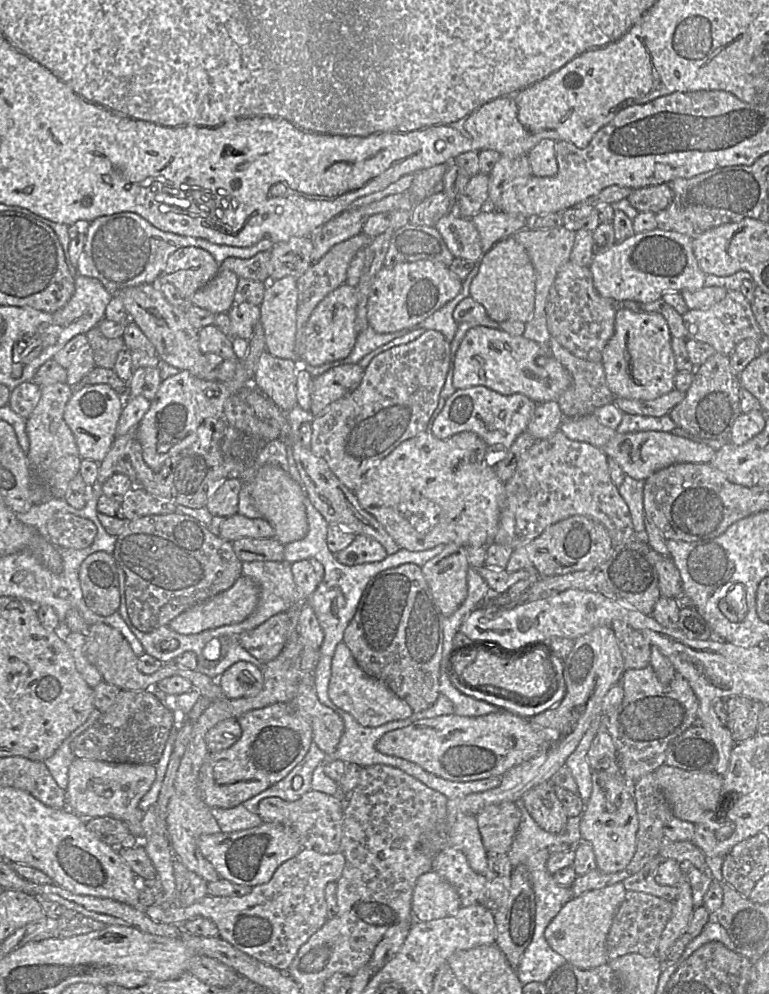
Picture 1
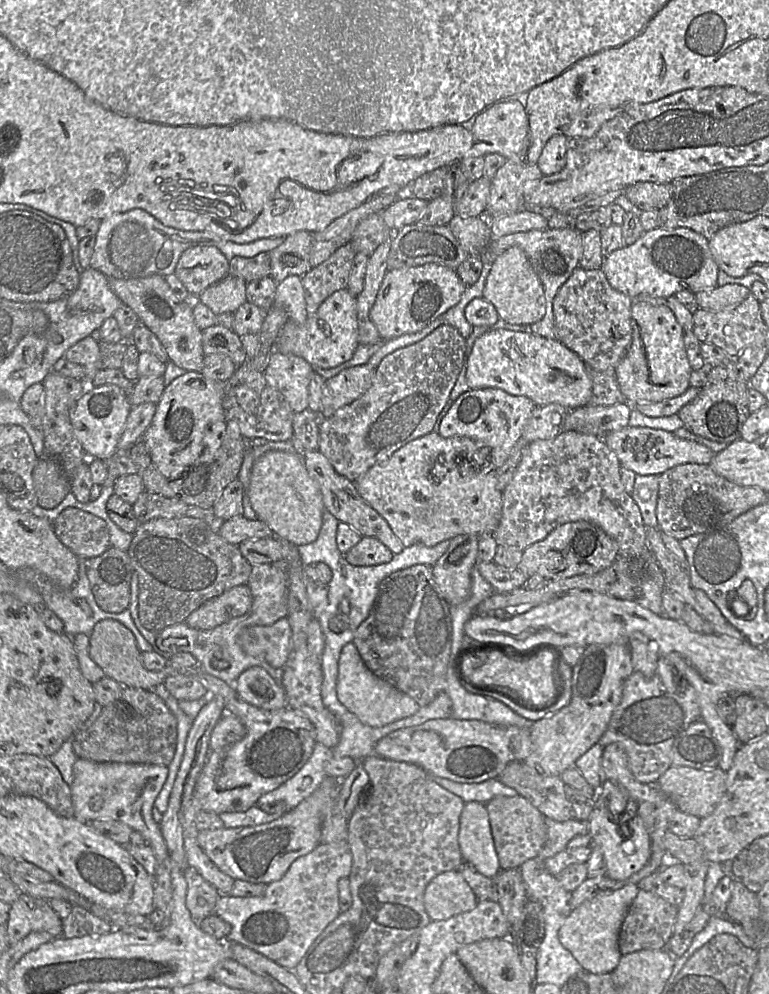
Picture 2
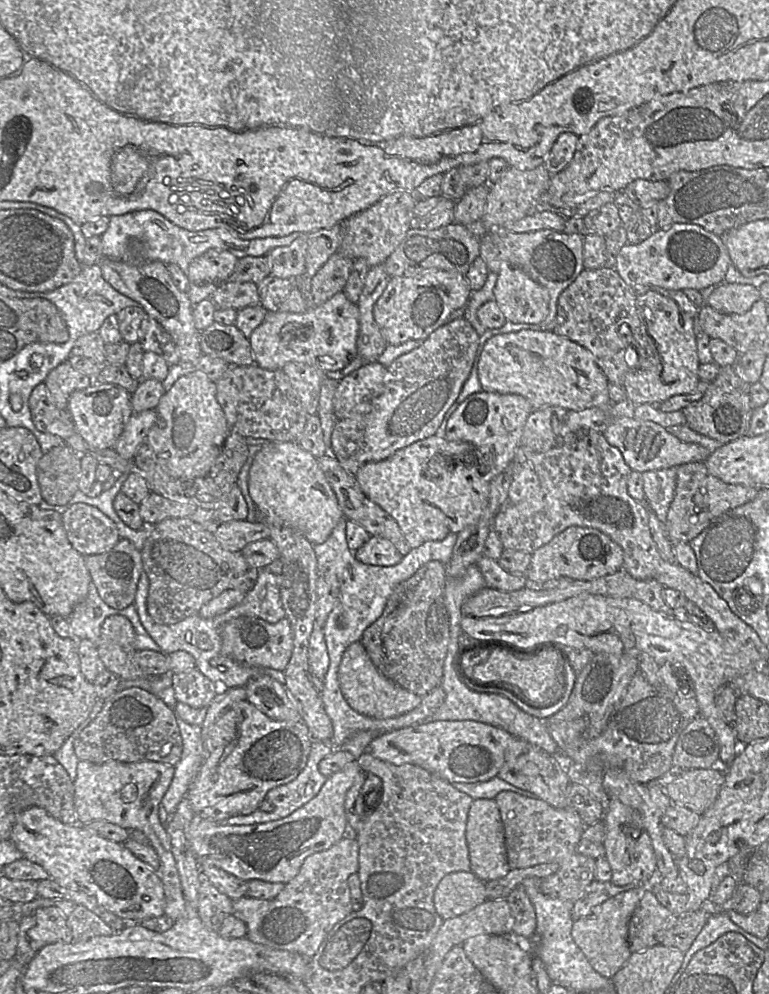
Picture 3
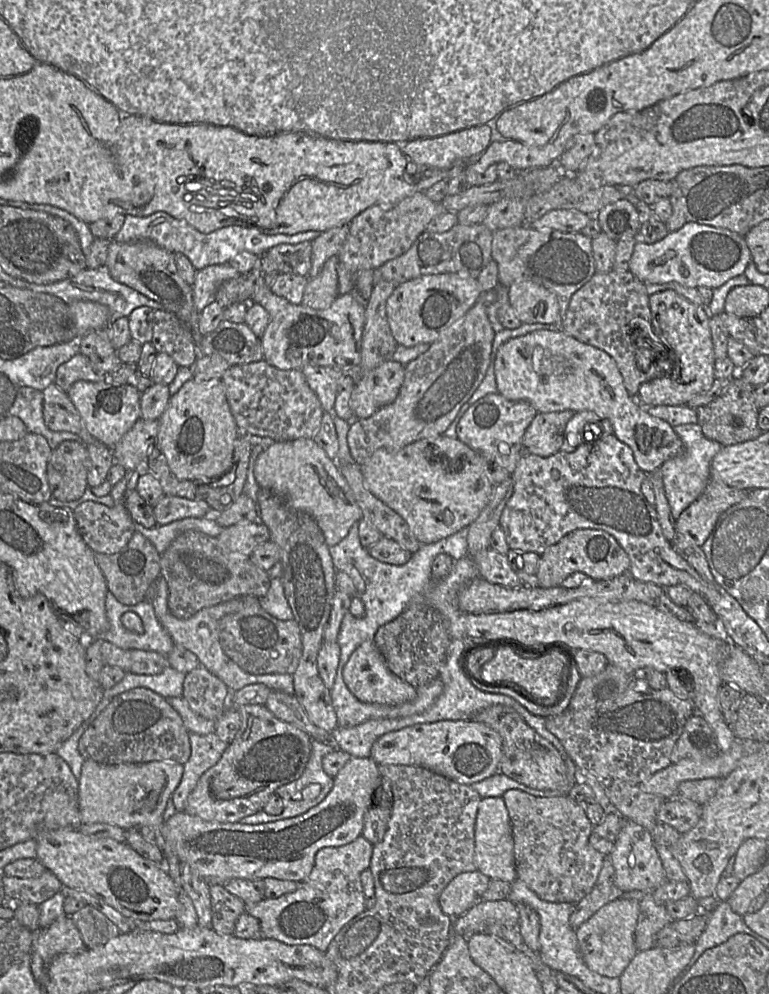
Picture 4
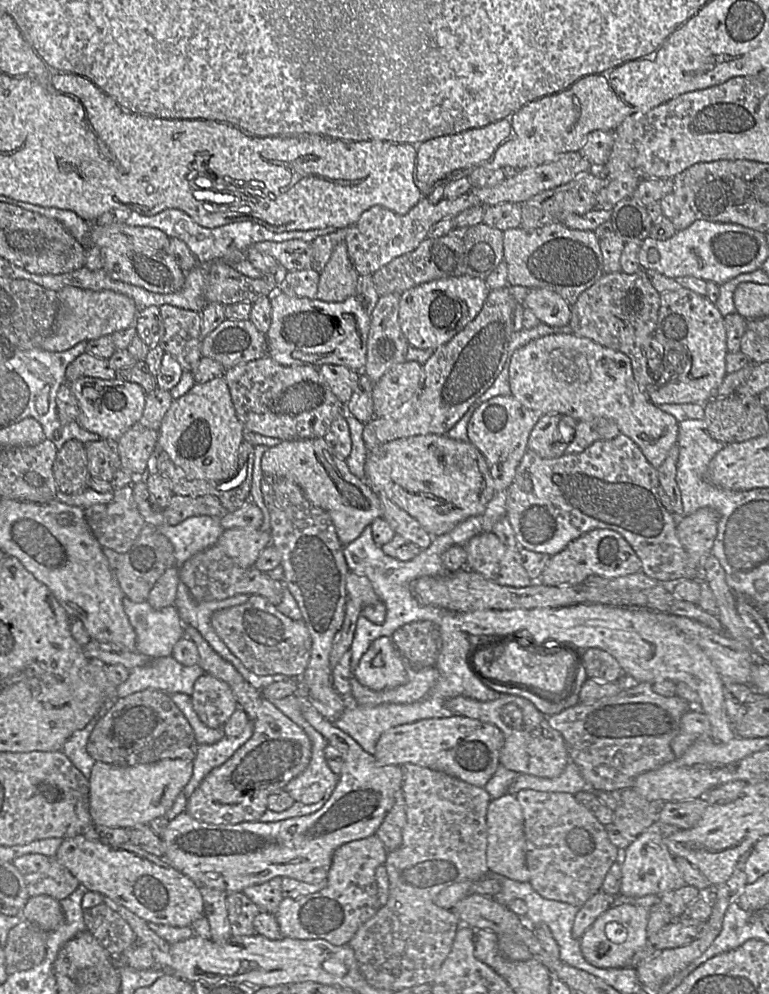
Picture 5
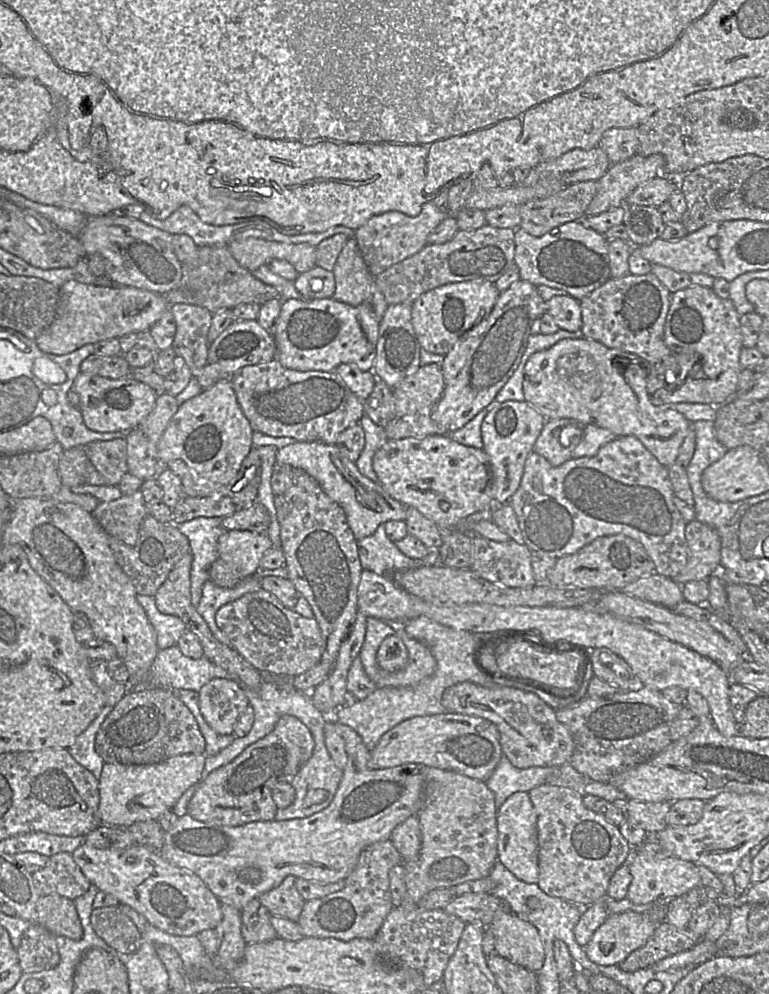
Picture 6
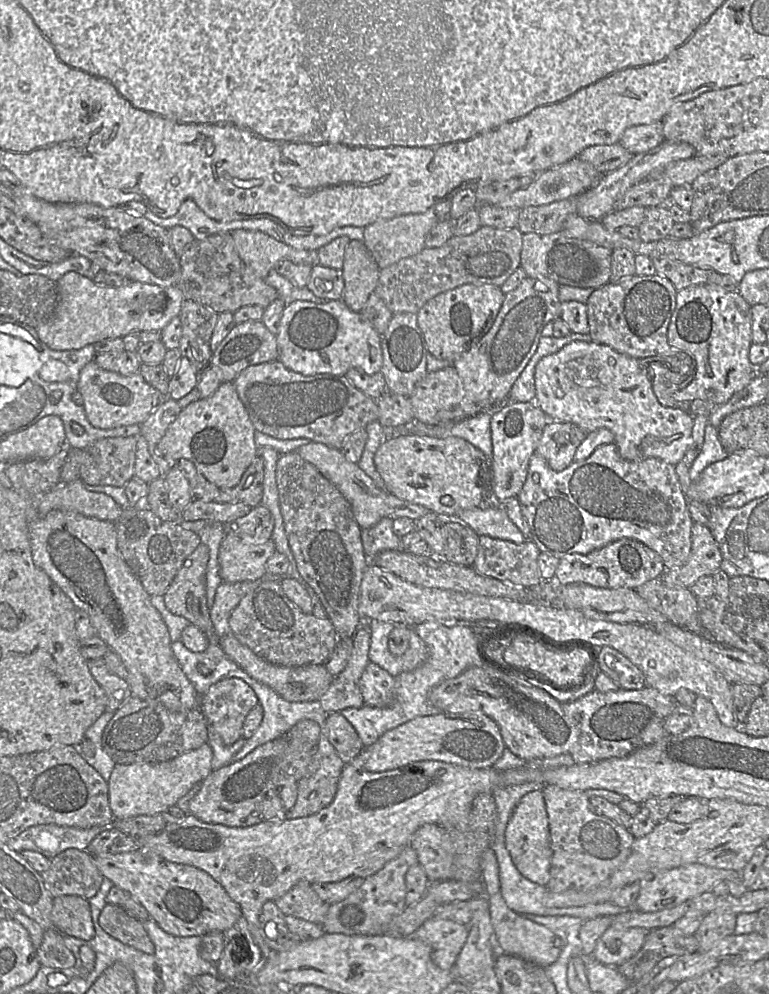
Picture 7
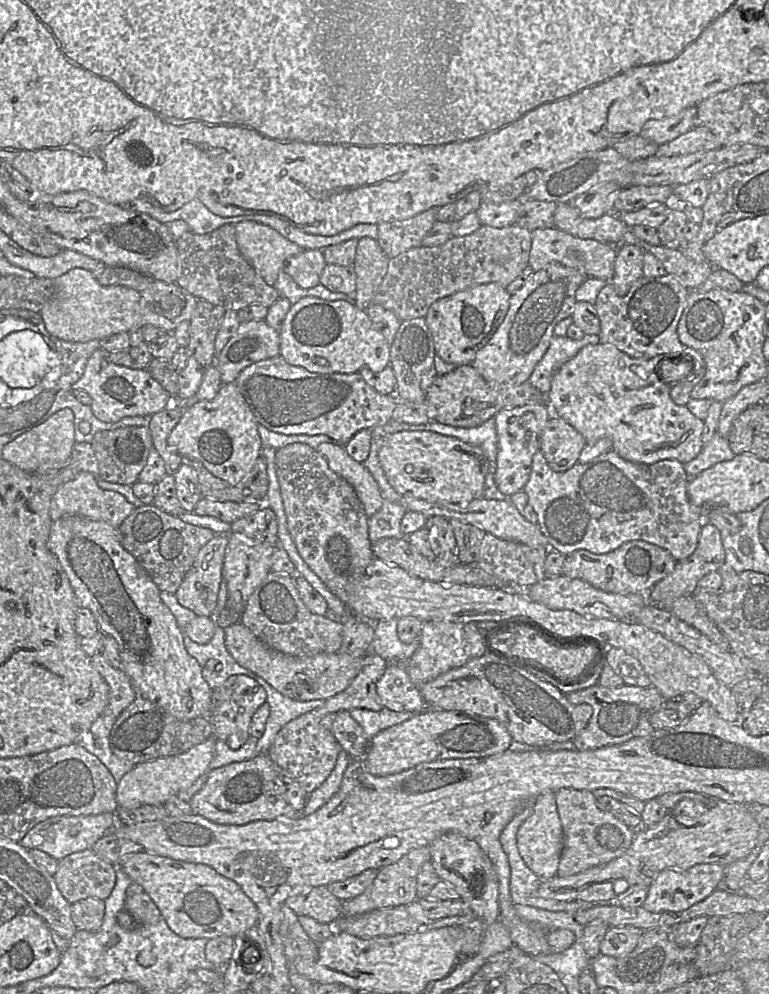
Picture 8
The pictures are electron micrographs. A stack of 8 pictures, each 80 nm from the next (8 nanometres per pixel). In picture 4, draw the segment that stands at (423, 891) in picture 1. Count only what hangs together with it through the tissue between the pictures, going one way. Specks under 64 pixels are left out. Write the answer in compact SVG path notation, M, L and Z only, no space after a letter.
M478 870L458 874L438 897L442 911L452 918L462 915L481 900L489 882L490 878Z

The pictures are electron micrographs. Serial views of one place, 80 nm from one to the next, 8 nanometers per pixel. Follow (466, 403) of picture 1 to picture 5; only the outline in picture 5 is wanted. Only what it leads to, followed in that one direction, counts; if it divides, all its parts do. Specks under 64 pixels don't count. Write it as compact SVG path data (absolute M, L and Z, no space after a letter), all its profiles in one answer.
M496 396L480 404L467 426L468 442L484 456L493 479L495 492L506 491L516 468L528 450L530 433L542 415L521 404L512 396Z

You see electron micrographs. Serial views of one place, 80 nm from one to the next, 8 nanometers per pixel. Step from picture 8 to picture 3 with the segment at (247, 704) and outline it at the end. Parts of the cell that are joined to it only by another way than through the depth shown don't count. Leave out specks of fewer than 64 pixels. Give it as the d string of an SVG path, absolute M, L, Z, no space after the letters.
M197 668L187 673L173 674L172 679L177 701L192 708L207 708L220 694L219 685L204 676Z

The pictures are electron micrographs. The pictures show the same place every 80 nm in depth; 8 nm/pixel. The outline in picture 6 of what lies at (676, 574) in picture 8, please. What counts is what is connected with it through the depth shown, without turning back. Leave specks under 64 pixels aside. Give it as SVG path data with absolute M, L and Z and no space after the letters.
M693 520L686 524L685 539L688 547L687 564L678 575L671 578L679 585L708 579L720 565L721 539L715 529Z

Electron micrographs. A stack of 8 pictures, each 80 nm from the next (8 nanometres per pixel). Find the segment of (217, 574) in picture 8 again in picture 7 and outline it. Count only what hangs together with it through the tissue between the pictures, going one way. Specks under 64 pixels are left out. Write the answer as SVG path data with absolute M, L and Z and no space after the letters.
M200 544L185 560L171 585L163 595L166 608L175 615L186 618L190 624L197 626L209 639L209 643L219 643L210 618L207 604L206 569L209 561L208 547Z

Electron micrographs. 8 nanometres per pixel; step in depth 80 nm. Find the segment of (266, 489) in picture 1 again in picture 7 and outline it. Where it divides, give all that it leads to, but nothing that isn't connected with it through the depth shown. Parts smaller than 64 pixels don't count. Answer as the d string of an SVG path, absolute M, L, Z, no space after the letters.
M310 442L299 447L296 452L307 462L314 465L350 503L355 520L360 528L367 529L381 519L407 517L413 520L431 512L426 507L402 500L387 490L380 489L357 463L348 461L342 451L319 442Z

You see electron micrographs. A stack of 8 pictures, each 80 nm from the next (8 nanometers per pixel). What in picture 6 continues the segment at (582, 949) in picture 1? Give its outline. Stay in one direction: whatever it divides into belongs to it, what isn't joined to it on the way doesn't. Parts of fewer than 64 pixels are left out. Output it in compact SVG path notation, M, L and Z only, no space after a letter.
M645 913L610 914L584 950L590 961L597 965L618 965L647 942L656 926Z

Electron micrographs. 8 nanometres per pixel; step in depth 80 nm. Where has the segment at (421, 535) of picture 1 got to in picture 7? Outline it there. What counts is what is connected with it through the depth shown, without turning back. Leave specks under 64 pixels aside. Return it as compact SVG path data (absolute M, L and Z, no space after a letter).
M388 436L377 449L374 463L388 492L426 507L439 517L456 517L464 510L479 507L488 481L489 459L472 444L456 437Z

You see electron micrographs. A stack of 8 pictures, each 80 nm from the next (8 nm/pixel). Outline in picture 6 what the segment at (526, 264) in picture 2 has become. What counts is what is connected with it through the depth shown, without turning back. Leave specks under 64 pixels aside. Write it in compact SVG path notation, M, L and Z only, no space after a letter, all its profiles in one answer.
M569 295L553 296L546 301L546 313L550 314L561 330L580 331L582 314L580 301Z

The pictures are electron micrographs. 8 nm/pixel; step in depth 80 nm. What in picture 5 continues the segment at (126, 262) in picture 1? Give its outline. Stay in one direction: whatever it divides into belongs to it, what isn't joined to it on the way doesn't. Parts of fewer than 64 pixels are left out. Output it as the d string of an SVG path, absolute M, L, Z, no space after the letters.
M179 209L163 210L153 216L132 212L125 223L131 226L157 228L169 238L176 238L183 241L195 256L197 264L208 264L215 260L223 260L227 263L240 262L245 258L245 253L256 243L266 241L282 242L292 239L311 243L317 237L339 229L335 227L325 227L314 230L274 232L251 221L234 222L217 228L205 228L197 224L188 214Z

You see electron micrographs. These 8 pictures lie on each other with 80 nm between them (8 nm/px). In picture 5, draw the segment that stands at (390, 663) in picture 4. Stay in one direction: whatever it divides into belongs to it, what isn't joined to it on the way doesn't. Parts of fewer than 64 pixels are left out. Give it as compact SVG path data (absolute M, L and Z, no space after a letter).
M432 621L404 624L392 634L391 639L410 669L436 666L442 640L439 627Z

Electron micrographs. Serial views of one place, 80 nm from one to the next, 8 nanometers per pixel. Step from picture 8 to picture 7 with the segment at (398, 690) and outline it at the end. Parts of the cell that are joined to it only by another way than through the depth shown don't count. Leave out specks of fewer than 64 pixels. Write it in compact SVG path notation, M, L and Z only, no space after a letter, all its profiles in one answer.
M369 663L360 679L360 690L365 705L389 707L396 699L396 677L374 663Z

